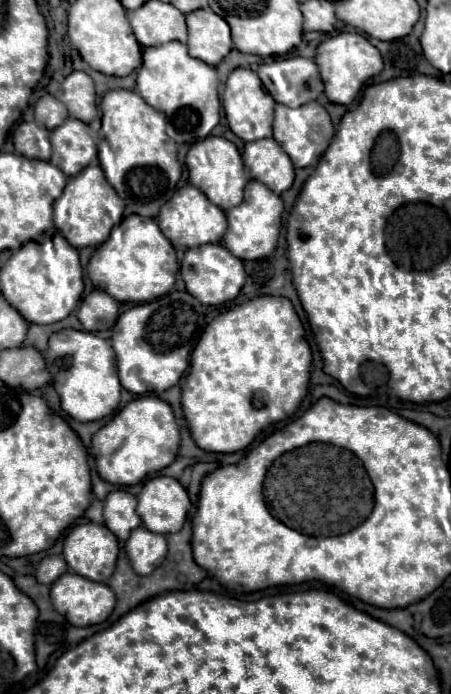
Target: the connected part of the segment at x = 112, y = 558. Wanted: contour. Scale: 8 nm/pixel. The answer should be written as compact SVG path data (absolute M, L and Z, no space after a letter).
M97 523L75 525L63 541L63 557L73 573L91 581L107 583L119 555L115 535Z

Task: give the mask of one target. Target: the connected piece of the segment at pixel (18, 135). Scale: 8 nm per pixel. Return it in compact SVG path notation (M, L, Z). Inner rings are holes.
M19 123L13 133L15 151L31 157L31 159L43 159L47 161L51 157L51 143L49 143L49 131L37 123Z

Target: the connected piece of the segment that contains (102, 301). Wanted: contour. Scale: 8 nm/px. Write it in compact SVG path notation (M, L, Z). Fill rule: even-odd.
M91 291L83 299L77 311L79 321L87 331L111 329L117 321L117 315L119 315L119 303L103 291Z

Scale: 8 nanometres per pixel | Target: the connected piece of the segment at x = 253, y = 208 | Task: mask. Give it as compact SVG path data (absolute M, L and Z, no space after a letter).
M249 181L245 187L245 199L235 209L227 211L227 233L223 237L223 245L239 259L243 261L257 261L263 257L269 257L275 251L279 229L281 229L281 213L283 213L283 201L279 195L271 193L263 183Z

